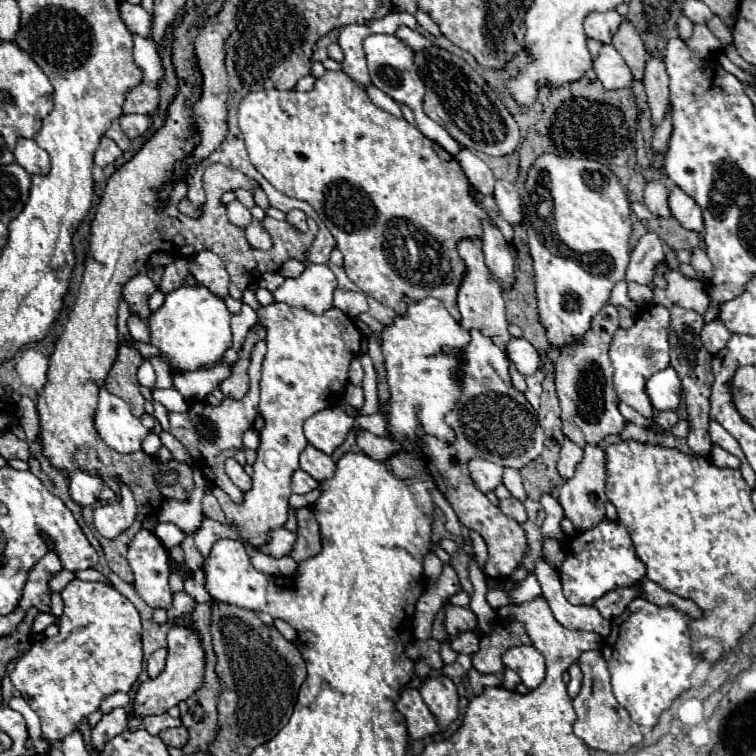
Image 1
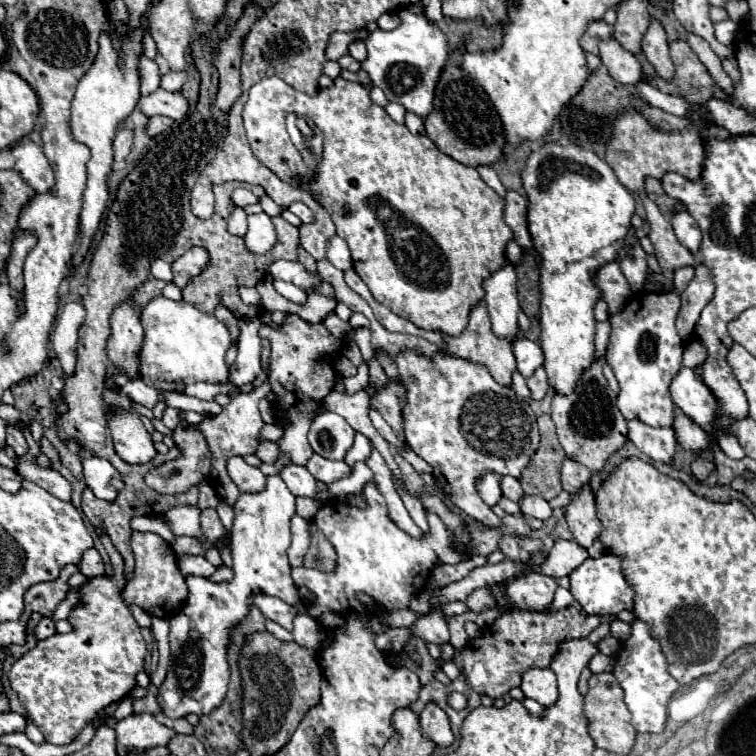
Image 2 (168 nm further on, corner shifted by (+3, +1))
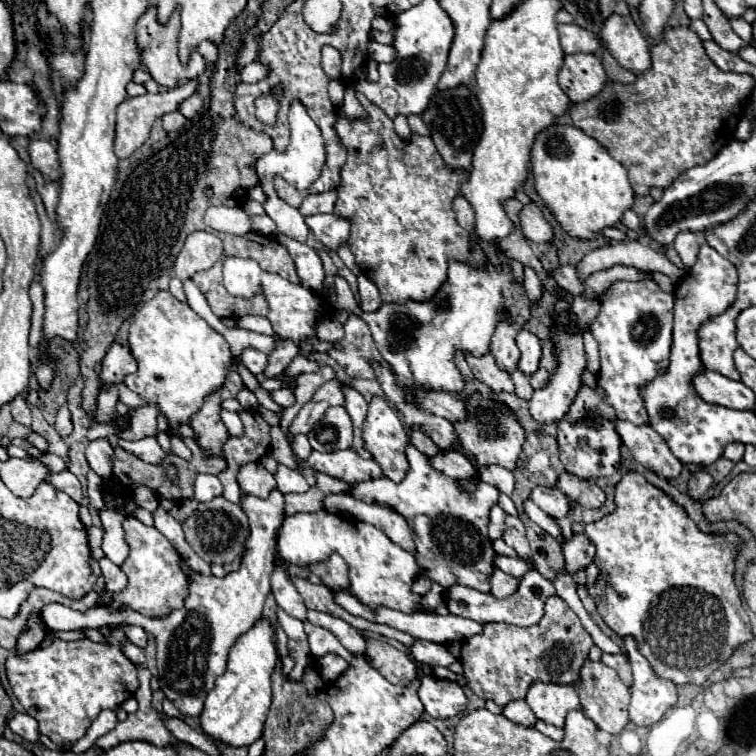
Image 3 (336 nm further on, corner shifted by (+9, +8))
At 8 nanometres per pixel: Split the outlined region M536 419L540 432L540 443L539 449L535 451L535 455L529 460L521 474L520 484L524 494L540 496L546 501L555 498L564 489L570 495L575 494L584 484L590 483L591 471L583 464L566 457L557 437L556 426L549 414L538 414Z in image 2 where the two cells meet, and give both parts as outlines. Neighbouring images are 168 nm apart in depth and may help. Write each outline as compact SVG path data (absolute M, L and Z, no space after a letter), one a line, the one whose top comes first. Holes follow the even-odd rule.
M541 413L536 419L540 432L539 449L523 469L520 484L524 494L549 501L564 490L560 472L566 455L559 443L552 417Z
M565 457L560 472L562 488L570 495L575 494L584 484L590 483L591 474L591 471L583 464L575 462L572 458Z

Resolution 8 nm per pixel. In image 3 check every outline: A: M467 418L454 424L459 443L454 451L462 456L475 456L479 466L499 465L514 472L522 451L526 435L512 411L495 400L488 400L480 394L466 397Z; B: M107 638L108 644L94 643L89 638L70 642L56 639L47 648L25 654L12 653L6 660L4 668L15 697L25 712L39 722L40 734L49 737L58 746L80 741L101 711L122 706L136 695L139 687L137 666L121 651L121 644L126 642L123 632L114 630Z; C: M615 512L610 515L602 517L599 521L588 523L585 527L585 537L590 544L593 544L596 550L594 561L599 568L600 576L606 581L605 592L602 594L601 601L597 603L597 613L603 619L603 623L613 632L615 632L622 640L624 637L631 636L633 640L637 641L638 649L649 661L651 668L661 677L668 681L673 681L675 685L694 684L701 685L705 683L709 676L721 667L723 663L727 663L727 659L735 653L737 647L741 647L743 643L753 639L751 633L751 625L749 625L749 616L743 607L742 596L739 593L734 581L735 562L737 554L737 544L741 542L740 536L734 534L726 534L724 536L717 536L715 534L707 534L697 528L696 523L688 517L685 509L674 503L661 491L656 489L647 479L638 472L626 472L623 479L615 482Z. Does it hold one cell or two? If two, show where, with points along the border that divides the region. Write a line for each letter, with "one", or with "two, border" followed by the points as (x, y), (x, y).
A: one
B: one
C: one

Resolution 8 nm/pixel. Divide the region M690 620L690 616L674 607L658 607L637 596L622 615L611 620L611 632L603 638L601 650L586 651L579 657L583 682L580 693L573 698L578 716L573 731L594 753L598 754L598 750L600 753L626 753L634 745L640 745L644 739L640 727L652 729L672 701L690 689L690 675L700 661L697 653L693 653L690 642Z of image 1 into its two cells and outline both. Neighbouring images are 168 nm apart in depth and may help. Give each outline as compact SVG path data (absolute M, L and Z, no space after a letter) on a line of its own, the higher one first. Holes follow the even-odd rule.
M638 596L622 615L611 620L611 632L603 638L601 653L608 664L612 694L618 704L630 714L634 724L652 729L658 723L658 717L672 705L672 701L690 689L690 675L696 669L696 663L700 661L697 653L693 653L690 642L690 620L690 616L674 607L658 607Z
M591 650L582 653L578 663L583 671L583 682L578 696L573 698L573 706L578 716L573 731L577 737L584 740L594 753L602 751L606 753L626 753L634 745L642 743L642 729L631 721L630 714L618 704L618 700L612 694L611 676L608 664L602 656L601 650Z

